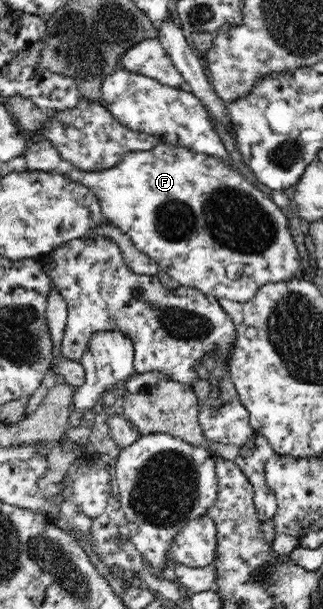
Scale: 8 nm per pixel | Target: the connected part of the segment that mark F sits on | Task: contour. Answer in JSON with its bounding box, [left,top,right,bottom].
[65,142,301,303]

